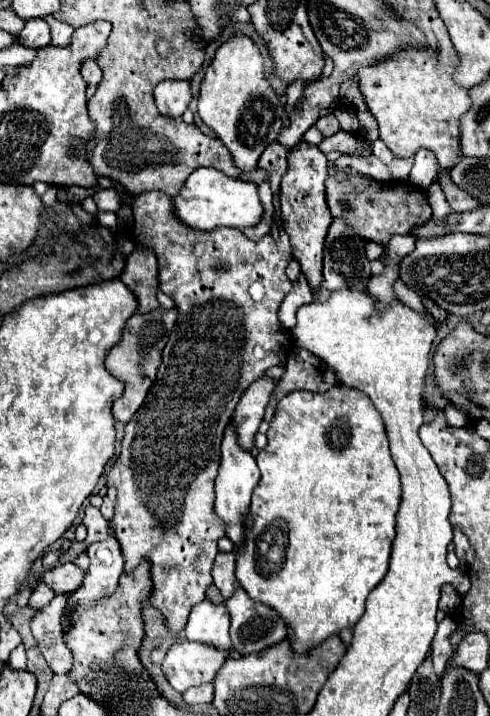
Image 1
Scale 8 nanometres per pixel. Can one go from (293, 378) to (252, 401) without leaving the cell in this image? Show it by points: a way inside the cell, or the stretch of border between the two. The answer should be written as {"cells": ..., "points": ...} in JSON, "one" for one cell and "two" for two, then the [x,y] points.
{"cells":"two","points":[[263,420],[263,414],[265,413],[266,407],[270,402],[270,397],[272,396],[272,393],[274,392],[274,389],[276,388],[278,381]]}

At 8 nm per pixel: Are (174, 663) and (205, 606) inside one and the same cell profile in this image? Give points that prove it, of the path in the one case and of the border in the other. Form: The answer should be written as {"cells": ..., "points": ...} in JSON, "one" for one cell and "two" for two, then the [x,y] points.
{"cells":"two","points":[[184,639],[196,643],[202,643],[202,645],[209,645],[215,647],[217,650],[231,651]]}

